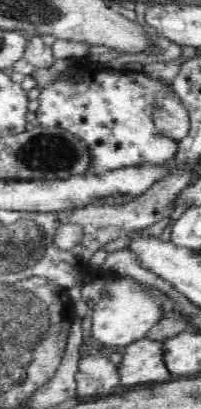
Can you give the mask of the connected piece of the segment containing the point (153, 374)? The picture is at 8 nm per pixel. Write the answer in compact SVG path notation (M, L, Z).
M147 338L124 349L117 371L120 374L119 389L145 383L160 384L171 379L163 359L163 342Z

